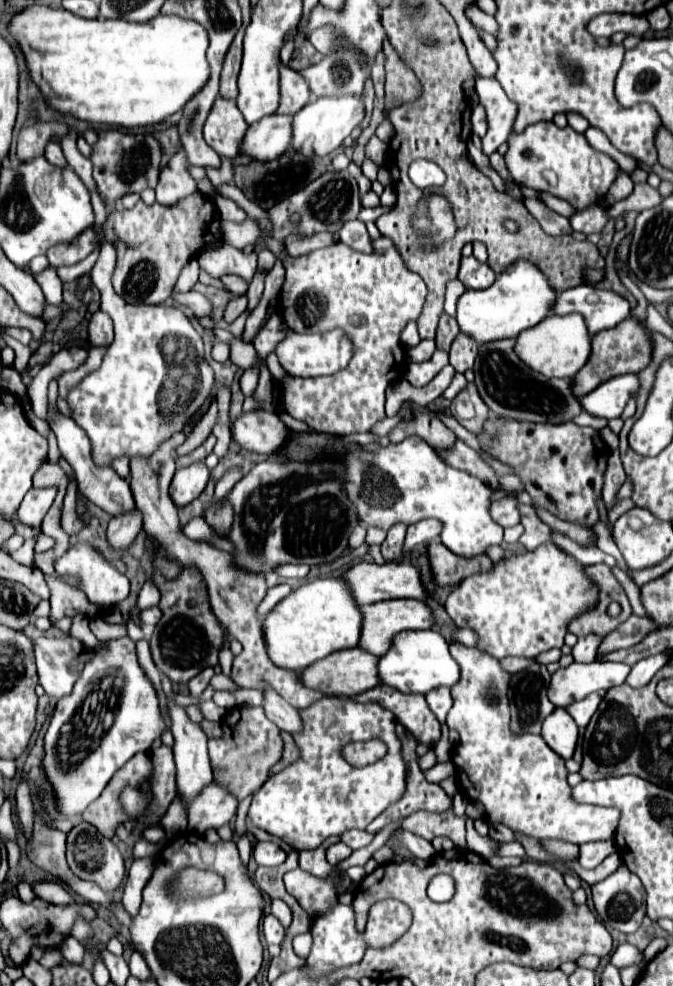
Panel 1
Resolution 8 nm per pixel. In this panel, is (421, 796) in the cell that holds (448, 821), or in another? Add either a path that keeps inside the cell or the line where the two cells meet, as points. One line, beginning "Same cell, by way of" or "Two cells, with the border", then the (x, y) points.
Two cells, with the border (401, 821), (418, 810), (442, 813), (449, 809), (451, 805)

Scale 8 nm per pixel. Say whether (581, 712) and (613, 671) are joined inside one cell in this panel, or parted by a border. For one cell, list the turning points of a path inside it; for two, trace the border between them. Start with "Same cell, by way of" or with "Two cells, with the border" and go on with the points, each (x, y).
Two cells, with the border (565, 707), (568, 707), (571, 703), (583, 700), (586, 696), (589, 696), (594, 692), (604, 692)

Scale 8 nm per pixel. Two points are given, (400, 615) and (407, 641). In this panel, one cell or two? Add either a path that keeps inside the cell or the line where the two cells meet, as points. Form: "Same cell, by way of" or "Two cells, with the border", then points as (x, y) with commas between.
Two cells, with the border (381, 657), (390, 650), (392, 644), (394, 644), (394, 638), (400, 632), (436, 628)

